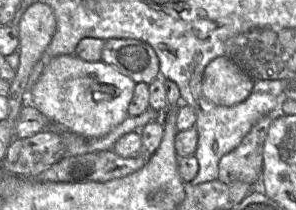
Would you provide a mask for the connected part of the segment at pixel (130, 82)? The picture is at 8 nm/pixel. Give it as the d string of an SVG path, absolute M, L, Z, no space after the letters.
M75 54L59 55L50 61L32 87L29 102L43 113L51 123L61 123L69 131L87 138L98 138L108 134L129 116L128 107L136 84L133 79L103 61L85 61Z

